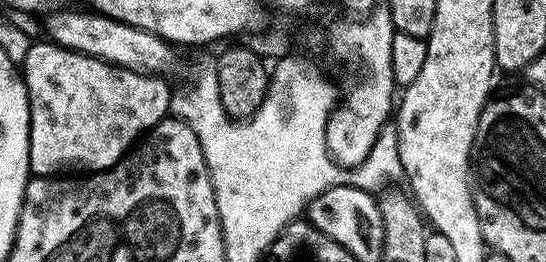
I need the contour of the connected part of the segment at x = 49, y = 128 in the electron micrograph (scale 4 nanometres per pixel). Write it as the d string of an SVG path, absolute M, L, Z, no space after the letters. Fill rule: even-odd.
M50 40L36 41L25 56L21 64L23 83L27 85L27 95L29 96L29 116L31 117L31 127L29 128L29 164L31 173L35 176L59 176L64 172L94 172L96 170L107 170L111 166L116 166L136 145L137 140L142 139L148 130L162 122L168 117L171 109L172 87L167 87L168 79L163 76L145 74L137 70L123 70L120 66L110 66L108 62L103 62L100 58L91 58L87 54L79 54L76 50L66 50L64 46L56 46Z

